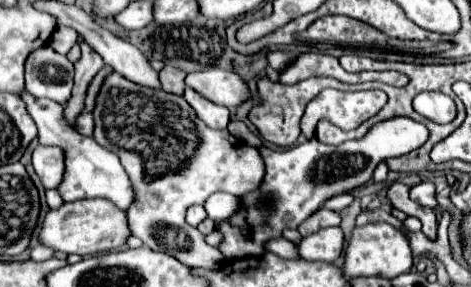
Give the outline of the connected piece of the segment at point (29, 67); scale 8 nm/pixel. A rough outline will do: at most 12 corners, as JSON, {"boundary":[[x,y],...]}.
{"boundary":[[51,46],[31,52],[25,90],[65,104],[73,64]]}

